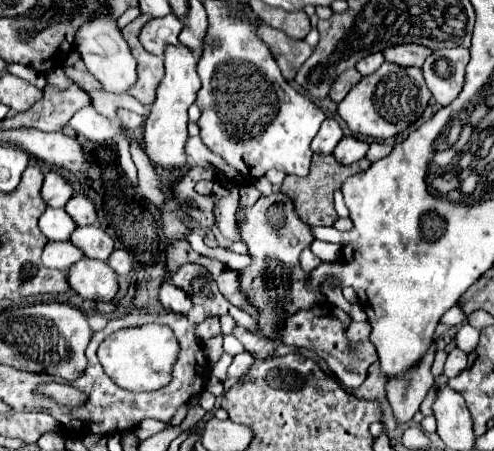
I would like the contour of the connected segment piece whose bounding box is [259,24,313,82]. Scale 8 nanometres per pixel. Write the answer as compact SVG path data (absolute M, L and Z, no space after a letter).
M267 24L259 26L259 38L269 46L269 50L271 50L273 58L277 60L277 64L283 72L283 78L287 82L291 82L295 78L301 64L313 52L313 48L309 44L305 44L303 40L291 40L281 30L275 30Z

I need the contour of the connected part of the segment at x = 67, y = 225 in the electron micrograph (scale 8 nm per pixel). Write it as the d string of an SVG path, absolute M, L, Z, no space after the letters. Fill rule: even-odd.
M47 208L39 218L39 230L49 240L69 240L71 232L75 230L75 222L71 222L69 214L63 208Z

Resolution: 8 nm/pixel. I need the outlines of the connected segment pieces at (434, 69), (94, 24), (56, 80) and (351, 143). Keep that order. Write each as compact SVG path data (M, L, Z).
M467 48L437 50L425 60L423 78L433 98L441 106L447 106L461 92L467 62L469 62Z
M101 10L87 24L83 24L79 28L79 32L77 32L75 44L77 44L79 52L81 52L81 58L83 58L85 66L87 66L87 70L103 84L103 88L107 92L125 94L137 82L135 58L131 56L127 42L123 40L119 28L115 26L115 16L111 16L111 12Z
M57 68L57 70L53 70L51 74L45 74L45 78L47 78L47 82L51 84L51 86L57 86L57 88L67 88L67 86L71 86L73 82L63 74L63 70L61 68Z
M349 136L349 138L341 138L339 140L339 144L333 150L333 156L335 156L335 160L339 164L345 164L347 166L347 164L353 164L353 162L365 158L367 150L369 150L369 144L367 142Z

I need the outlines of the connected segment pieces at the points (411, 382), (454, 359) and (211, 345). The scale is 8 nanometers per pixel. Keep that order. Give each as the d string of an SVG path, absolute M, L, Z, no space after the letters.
M435 344L431 346L431 350L425 354L425 358L415 370L405 374L403 378L389 378L385 390L397 424L409 422L413 418L413 414L419 410L419 404L427 396L427 390L433 386L435 380L429 372L433 354L435 354Z
M453 348L451 352L449 352L449 356L447 356L447 362L445 362L445 376L447 378L453 378L453 376L457 376L463 368L467 366L467 354L463 352L463 350L459 350L459 348Z
M215 337L210 339L204 346L207 353L207 359L209 362L217 362L223 353L222 338Z

